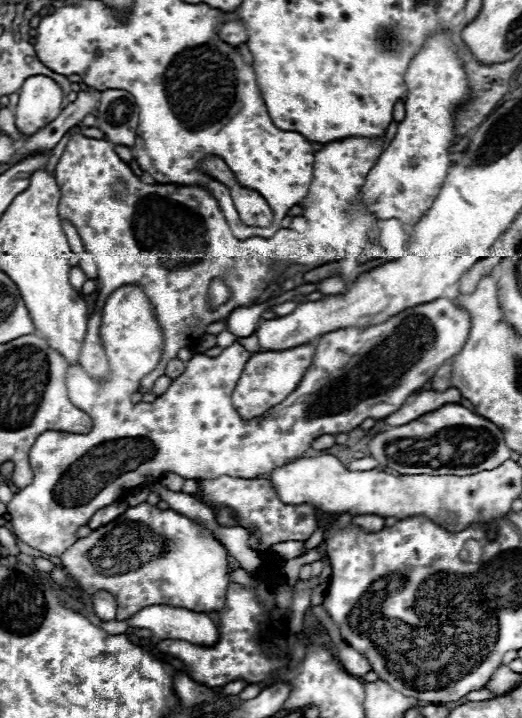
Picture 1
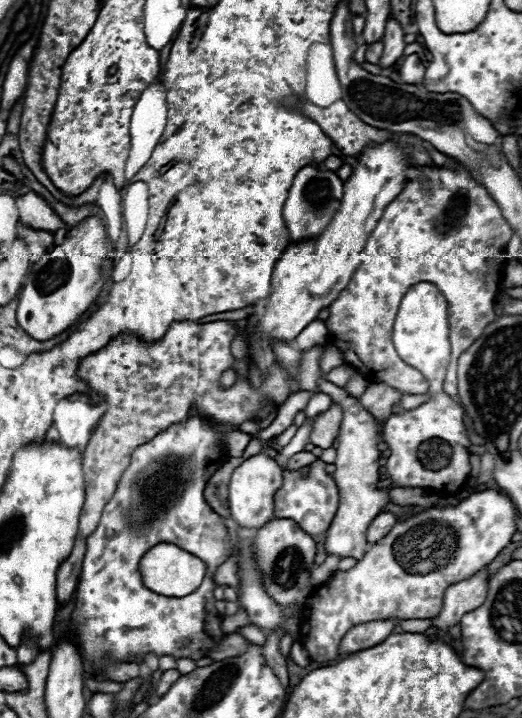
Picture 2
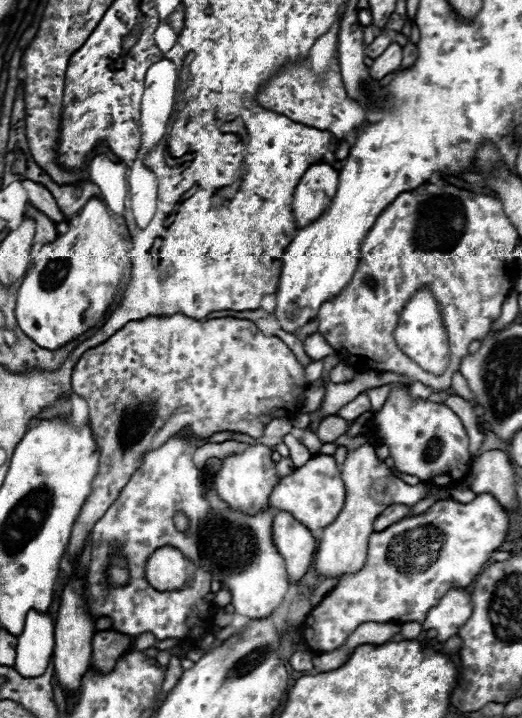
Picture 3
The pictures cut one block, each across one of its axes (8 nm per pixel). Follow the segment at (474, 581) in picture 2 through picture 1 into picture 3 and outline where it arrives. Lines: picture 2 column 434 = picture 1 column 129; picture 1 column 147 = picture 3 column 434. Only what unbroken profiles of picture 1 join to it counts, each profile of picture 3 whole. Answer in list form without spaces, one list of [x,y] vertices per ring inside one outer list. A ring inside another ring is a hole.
[[[452,588],[448,590],[440,604],[434,606],[426,620],[422,622],[424,630],[434,628],[438,632],[438,640],[444,642],[458,634],[460,626],[468,620],[472,614],[472,596],[464,588]]]

